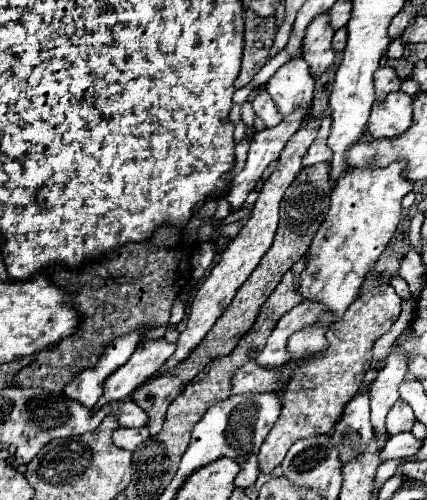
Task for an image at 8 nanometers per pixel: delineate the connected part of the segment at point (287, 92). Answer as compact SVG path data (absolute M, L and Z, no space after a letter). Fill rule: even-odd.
M291 60L289 64L283 64L283 66L269 78L269 82L267 82L267 92L271 94L271 98L273 98L273 102L275 102L277 110L279 110L279 114L281 114L283 118L287 118L289 114L293 114L295 110L303 110L303 112L305 112L303 122L305 122L305 120L309 118L309 114L311 114L313 84L315 84L315 80L311 78L305 60Z

